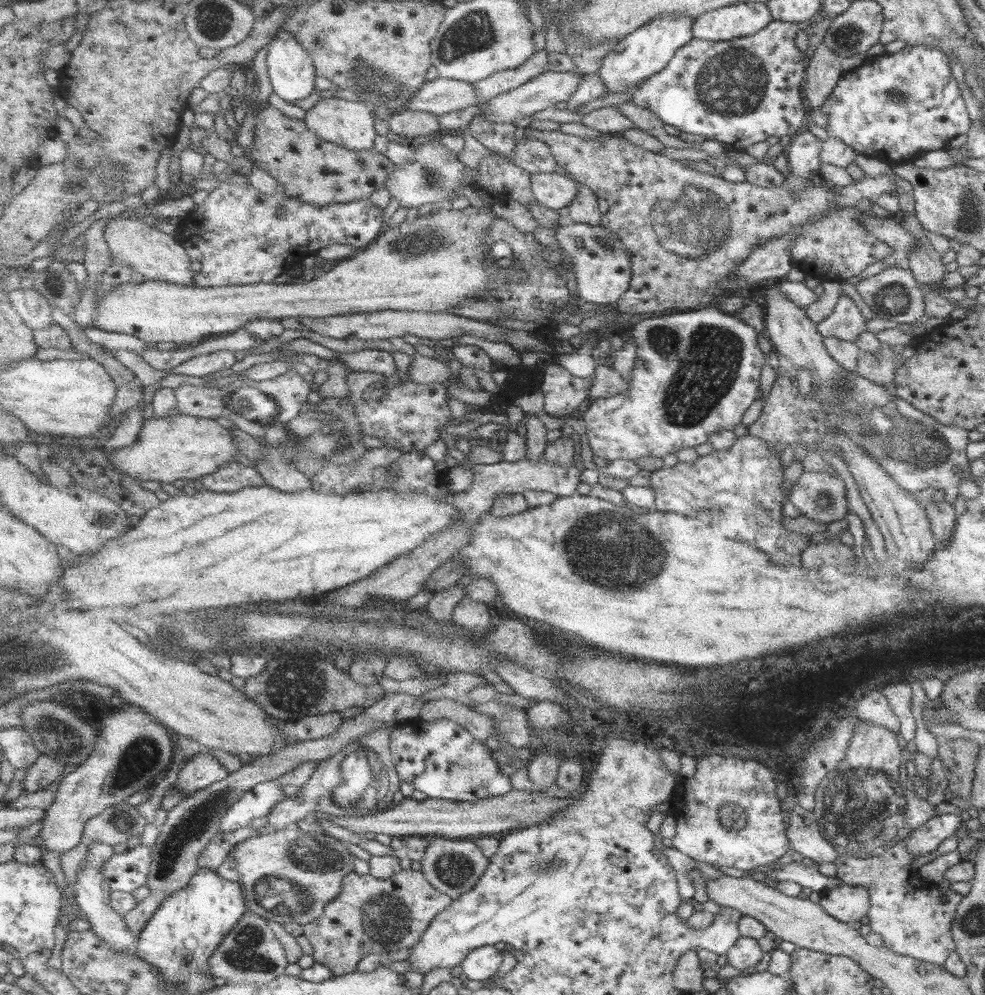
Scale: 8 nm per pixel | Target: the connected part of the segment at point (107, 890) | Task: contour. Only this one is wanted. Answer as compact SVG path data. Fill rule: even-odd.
M94 842L90 844L88 850L88 857L85 860L86 866L79 872L78 882L76 883L76 901L84 914L84 918L91 923L91 929L97 933L99 938L103 939L105 943L109 943L113 949L117 951L133 950L137 938L129 931L127 923L112 905L112 888L109 886L107 877L102 873L103 865L113 855L115 850L113 846L105 844L104 842Z

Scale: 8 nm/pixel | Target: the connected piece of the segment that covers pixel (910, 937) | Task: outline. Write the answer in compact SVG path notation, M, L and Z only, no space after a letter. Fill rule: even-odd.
M901 840L879 857L836 855L834 864L836 877L842 880L843 884L861 885L868 890L868 925L871 932L881 937L885 949L942 967L949 954L954 952L950 928L956 904L962 896L949 888L940 889L937 884L922 879L917 869L911 866L913 860ZM940 896L945 896L946 902L939 903Z

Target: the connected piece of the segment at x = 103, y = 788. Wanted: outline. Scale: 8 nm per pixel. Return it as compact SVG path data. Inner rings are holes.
M126 703L119 712L111 713L103 719L99 731L95 752L83 761L81 766L67 774L58 785L55 800L47 809L43 828L39 832L39 837L42 838L39 848L48 848L60 856L64 852L69 852L71 848L79 846L88 820L103 814L110 806L125 801L135 792L147 790L167 772L173 763L176 737L153 715L141 710L137 705Z

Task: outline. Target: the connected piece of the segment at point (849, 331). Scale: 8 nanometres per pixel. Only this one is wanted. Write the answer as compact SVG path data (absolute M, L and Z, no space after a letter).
M841 293L833 310L816 324L816 331L822 337L832 336L853 343L857 335L867 331L866 321L853 301Z

